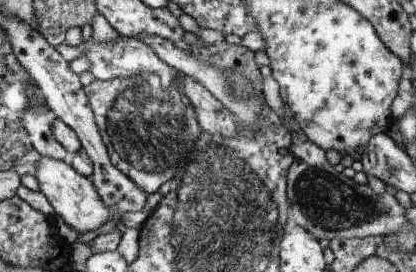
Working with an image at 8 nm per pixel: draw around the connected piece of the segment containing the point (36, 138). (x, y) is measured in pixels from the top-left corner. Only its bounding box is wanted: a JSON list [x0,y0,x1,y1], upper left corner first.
[22,101,72,164]

